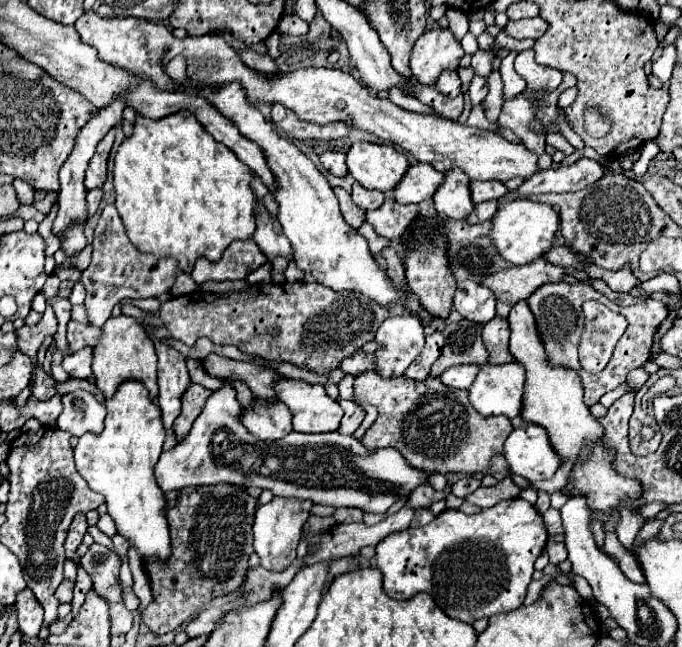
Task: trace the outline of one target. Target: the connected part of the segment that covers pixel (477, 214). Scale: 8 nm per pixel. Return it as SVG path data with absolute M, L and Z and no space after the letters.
M489 200L489 202L481 202L481 204L475 204L475 210L469 214L467 222L469 224L479 224L479 222L485 222L485 220L491 220L497 212L497 200Z

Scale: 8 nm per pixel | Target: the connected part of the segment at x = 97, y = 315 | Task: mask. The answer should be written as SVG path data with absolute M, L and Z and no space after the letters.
M107 204L95 228L93 260L89 268L81 272L81 282L87 290L85 308L89 314L89 322L101 328L111 316L113 306L119 304L123 298L151 298L171 292L177 280L177 272L179 272L179 264L173 256L157 258L149 252L141 252L139 248L135 248L125 234L117 208L113 204Z

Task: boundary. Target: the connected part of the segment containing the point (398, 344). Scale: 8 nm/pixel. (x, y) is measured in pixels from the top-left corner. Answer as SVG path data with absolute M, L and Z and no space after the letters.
M415 316L387 318L375 332L375 372L391 380L403 376L425 346L425 328Z

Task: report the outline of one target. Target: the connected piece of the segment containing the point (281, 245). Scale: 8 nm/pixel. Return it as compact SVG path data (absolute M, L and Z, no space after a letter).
M263 210L261 214L257 212L257 230L253 234L253 240L269 260L277 256L291 260L291 244L287 236L283 236L281 224L275 218L271 218L267 210Z

